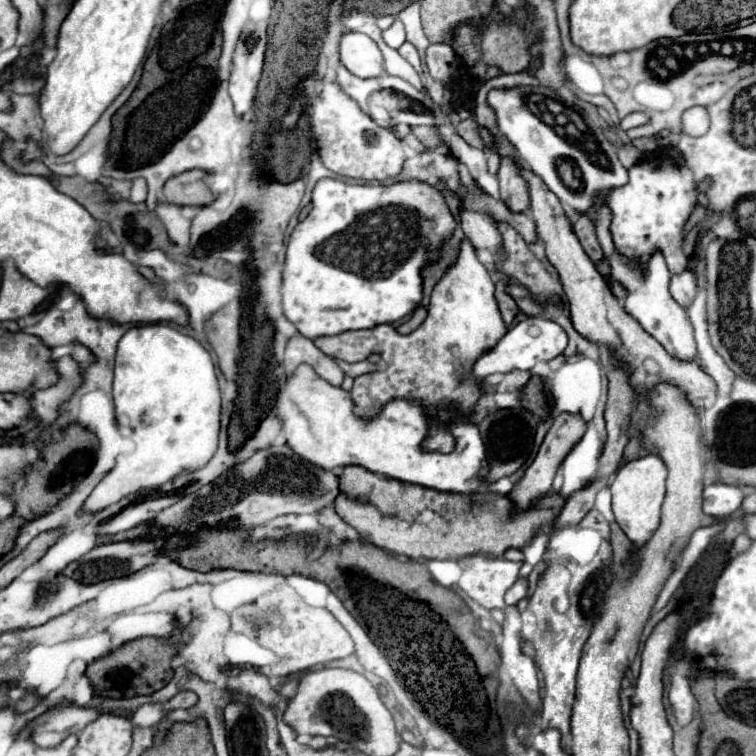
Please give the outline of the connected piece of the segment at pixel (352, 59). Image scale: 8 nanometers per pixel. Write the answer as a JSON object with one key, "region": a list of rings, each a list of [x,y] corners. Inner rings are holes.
{"region":[[[363,33],[341,35],[341,63],[357,77],[379,77],[383,73],[381,51],[375,41]]]}

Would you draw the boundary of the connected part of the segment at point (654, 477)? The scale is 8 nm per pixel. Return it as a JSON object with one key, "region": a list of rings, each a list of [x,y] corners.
{"region":[[[649,453],[639,459],[631,459],[615,473],[615,479],[611,483],[615,521],[629,537],[635,549],[643,547],[659,527],[661,505],[665,499],[665,479],[667,479],[667,467],[663,459],[655,453]]]}

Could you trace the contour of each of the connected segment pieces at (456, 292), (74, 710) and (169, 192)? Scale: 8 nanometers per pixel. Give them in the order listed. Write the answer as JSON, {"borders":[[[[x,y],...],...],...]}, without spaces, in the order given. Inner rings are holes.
{"borders":[[[[463,239],[457,261],[443,273],[431,293],[427,319],[409,335],[397,333],[391,325],[377,325],[363,331],[345,331],[331,337],[317,337],[313,343],[329,357],[347,363],[365,361],[371,353],[379,353],[387,363],[387,371],[361,375],[355,379],[351,397],[359,417],[375,417],[383,403],[405,397],[419,399],[429,407],[441,407],[451,399],[459,401],[455,411],[463,419],[461,409],[469,409],[481,395],[479,387],[469,381],[473,361],[489,351],[505,335],[507,327],[499,315],[495,297],[495,283],[487,269],[477,261],[473,245]]],[[[63,705],[57,713],[53,713],[43,725],[35,727],[31,731],[33,741],[39,747],[55,747],[59,745],[67,735],[79,733],[93,717],[97,717],[99,711],[95,709],[85,709],[85,707],[75,707],[75,705]]],[[[185,171],[181,175],[171,177],[165,183],[165,201],[173,205],[209,205],[215,197],[209,187],[201,181],[207,173],[205,171]]]]}

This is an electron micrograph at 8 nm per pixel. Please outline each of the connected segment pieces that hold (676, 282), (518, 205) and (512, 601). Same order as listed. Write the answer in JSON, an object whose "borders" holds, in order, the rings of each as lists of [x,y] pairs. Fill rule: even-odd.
{"borders":[[[[691,271],[679,273],[671,277],[671,297],[681,305],[681,307],[689,307],[695,299],[697,293],[697,285],[695,285],[695,275]]],[[[503,157],[497,175],[505,205],[513,211],[525,211],[529,205],[529,183],[521,175],[521,165],[513,157]]],[[[519,579],[519,581],[505,593],[505,603],[507,603],[507,605],[517,605],[525,595],[527,595],[527,579]]]]}

